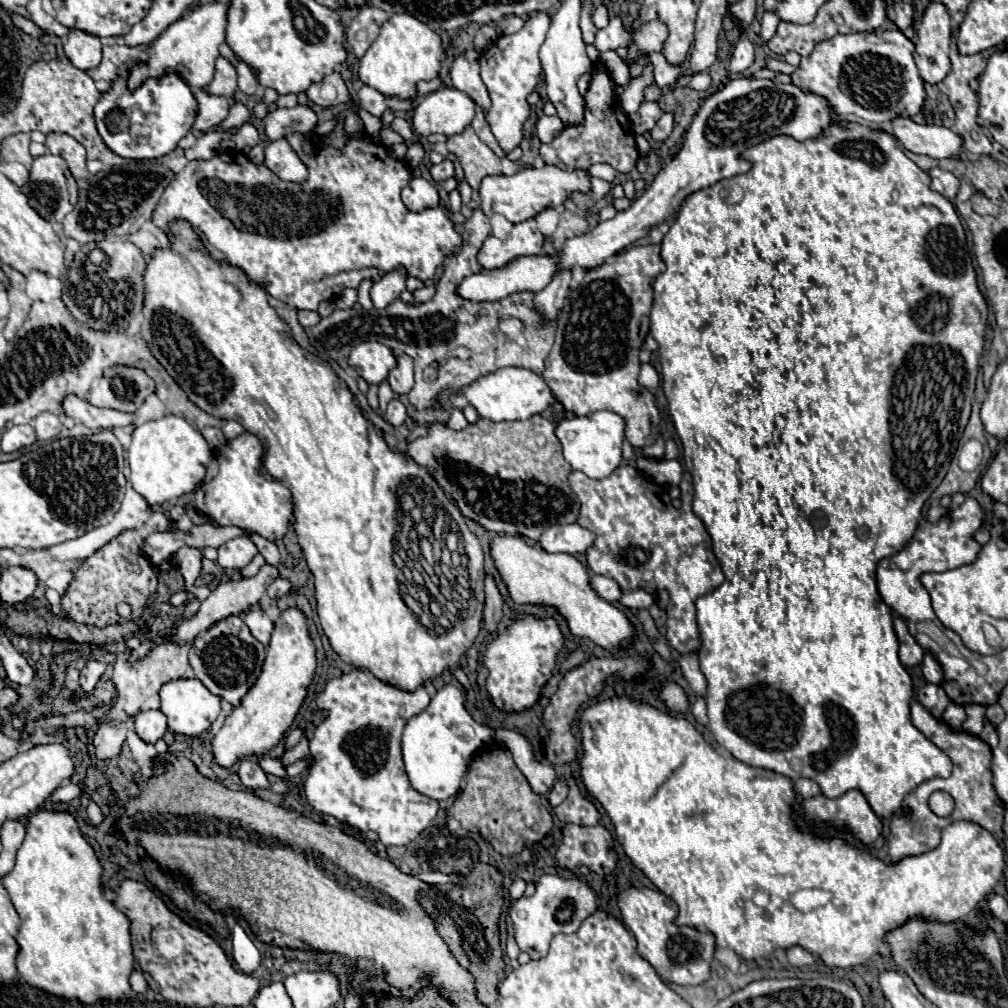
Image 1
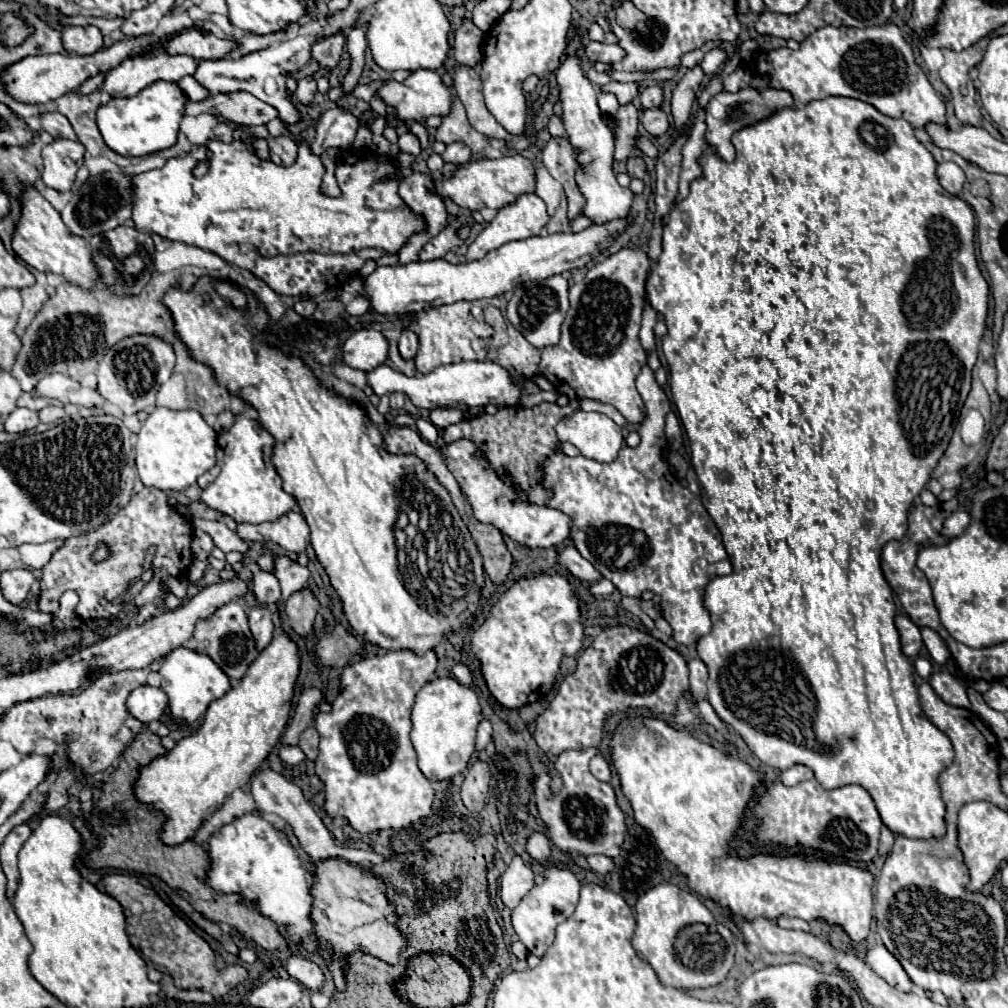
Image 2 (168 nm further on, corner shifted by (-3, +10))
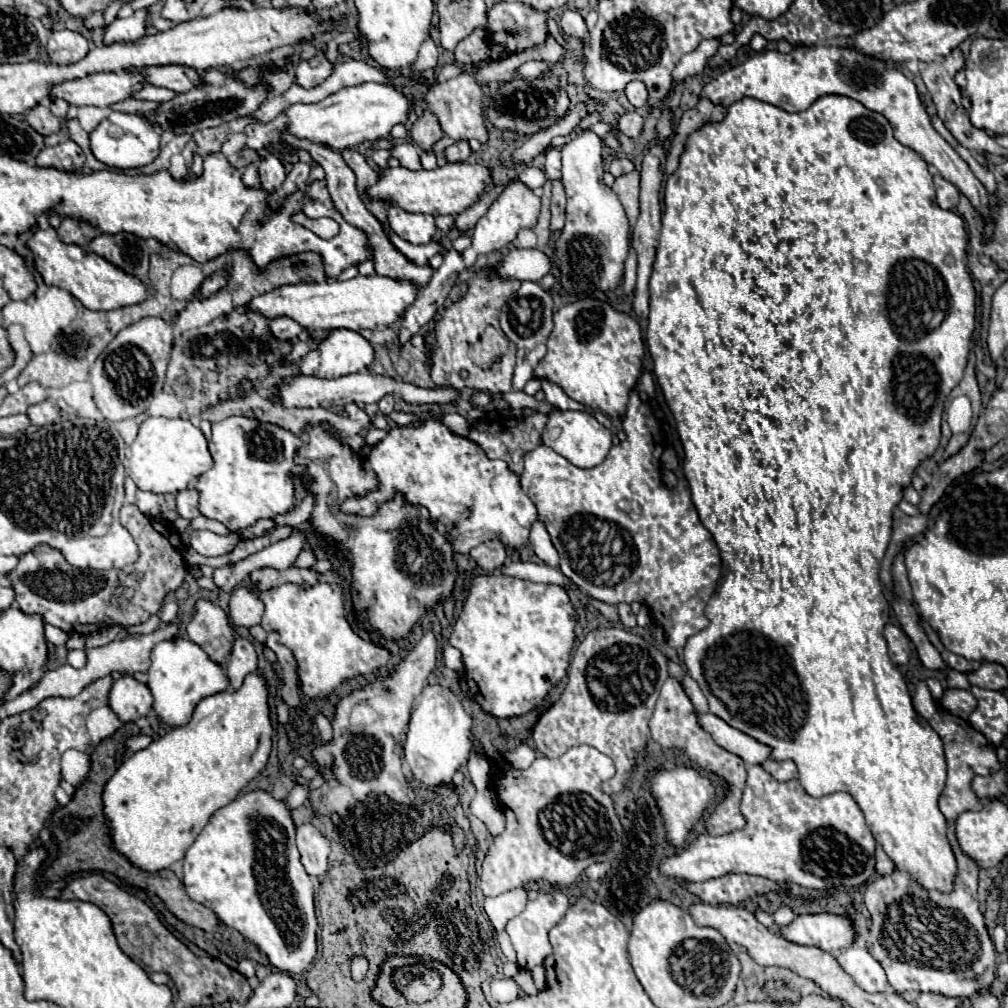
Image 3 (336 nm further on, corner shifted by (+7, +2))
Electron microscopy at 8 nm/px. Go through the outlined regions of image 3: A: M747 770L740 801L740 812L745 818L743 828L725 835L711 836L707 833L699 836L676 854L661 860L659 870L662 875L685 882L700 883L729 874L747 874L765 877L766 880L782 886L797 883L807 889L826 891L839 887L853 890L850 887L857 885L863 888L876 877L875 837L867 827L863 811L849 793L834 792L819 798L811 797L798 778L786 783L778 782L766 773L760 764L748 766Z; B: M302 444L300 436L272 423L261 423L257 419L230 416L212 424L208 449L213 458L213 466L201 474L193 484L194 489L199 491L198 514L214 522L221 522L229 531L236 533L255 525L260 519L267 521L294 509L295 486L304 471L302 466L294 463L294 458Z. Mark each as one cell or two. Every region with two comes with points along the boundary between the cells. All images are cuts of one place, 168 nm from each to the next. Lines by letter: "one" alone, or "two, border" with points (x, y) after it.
A: one
B: one

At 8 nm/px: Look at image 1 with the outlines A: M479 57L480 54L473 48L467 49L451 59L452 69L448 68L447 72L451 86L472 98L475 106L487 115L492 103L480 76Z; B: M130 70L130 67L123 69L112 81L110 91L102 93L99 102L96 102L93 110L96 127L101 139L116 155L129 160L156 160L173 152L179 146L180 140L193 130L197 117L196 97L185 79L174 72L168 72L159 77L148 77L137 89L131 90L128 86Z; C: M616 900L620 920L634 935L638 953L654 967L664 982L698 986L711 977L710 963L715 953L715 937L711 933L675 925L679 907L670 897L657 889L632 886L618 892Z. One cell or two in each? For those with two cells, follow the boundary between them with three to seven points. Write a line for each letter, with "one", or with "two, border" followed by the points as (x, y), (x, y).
A: one
B: one
C: one

